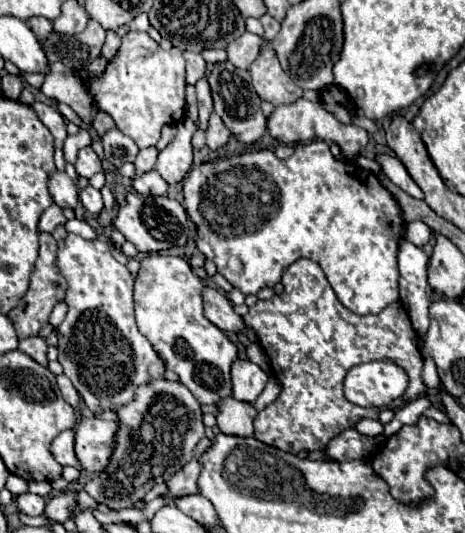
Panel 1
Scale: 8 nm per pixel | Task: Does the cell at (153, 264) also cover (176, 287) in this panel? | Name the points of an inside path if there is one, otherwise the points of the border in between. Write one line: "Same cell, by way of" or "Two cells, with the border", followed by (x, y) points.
Same cell, by way of (163, 277)

